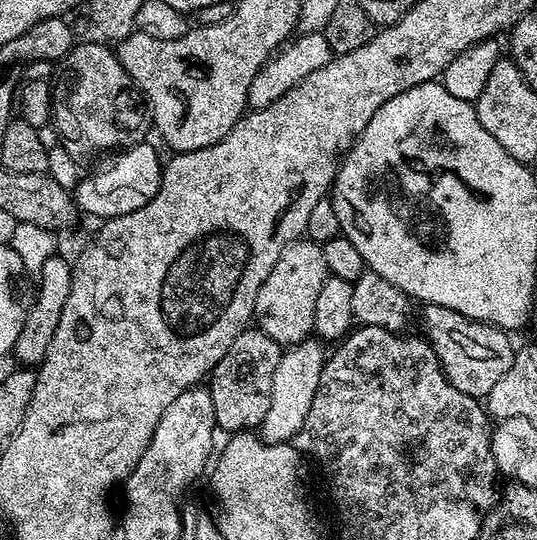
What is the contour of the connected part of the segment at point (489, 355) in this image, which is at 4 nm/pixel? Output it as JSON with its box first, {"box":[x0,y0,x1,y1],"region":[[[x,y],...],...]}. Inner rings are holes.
{"box":[421,305,516,399],"region":[[[423,305],[421,311],[423,311],[423,329],[427,332],[424,333],[425,340],[433,347],[449,383],[453,383],[457,391],[465,391],[465,395],[480,399],[486,398],[487,393],[493,391],[493,383],[497,383],[497,379],[501,379],[501,375],[509,371],[509,363],[513,363],[516,346],[511,345],[510,339],[507,338],[510,336],[498,325],[488,325],[486,321],[474,321],[449,307]]]}

